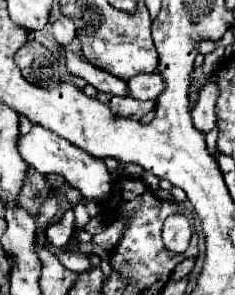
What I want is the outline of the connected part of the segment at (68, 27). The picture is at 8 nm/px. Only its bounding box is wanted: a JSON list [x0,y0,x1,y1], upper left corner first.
[52,16,76,46]

